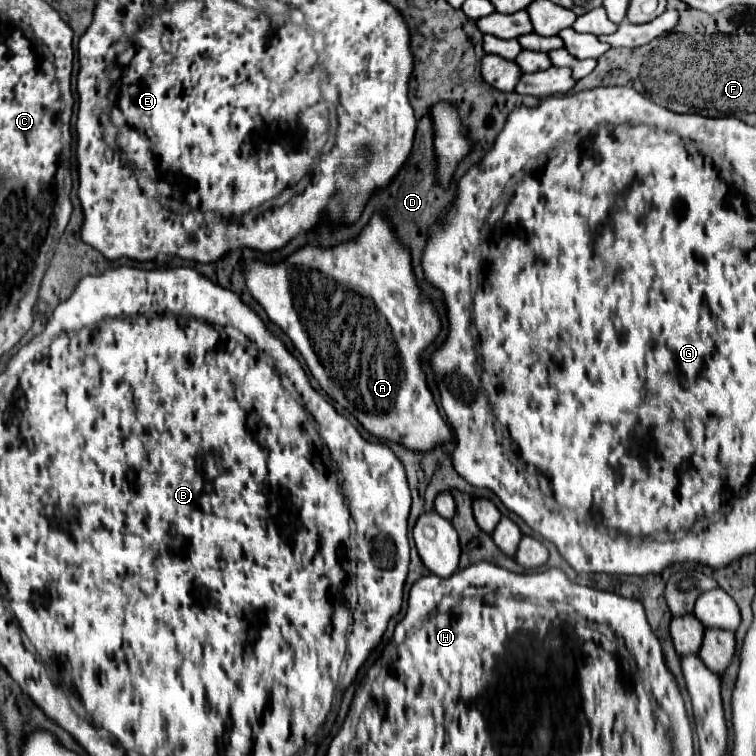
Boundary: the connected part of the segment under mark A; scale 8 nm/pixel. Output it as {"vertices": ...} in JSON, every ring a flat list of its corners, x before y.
{"vertices":[[373,214,361,236,353,242,339,244,337,252,335,248,321,250,305,246,281,264,245,262,245,284,269,320,293,340,321,388,349,410,367,432,423,452,451,440,451,430,439,416,419,364,421,352,437,338,441,324,431,302,417,290,409,250,395,240,395,232,383,216]]}

